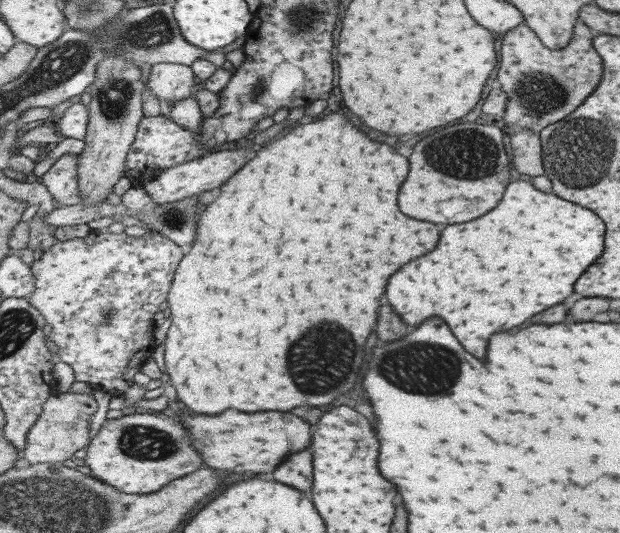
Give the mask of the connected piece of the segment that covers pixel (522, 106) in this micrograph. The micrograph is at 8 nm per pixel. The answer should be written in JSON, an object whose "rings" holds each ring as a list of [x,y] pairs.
{"rings":[[[582,21],[575,23],[574,34],[564,48],[549,49],[536,36],[536,32],[526,24],[516,26],[514,30],[504,35],[501,46],[500,68],[497,80],[502,89],[510,95],[510,102],[504,112],[503,120],[506,125],[532,129],[537,133],[552,123],[558,123],[566,114],[570,114],[600,82],[602,78],[602,62],[592,46],[592,36],[598,34],[592,31]]]}

